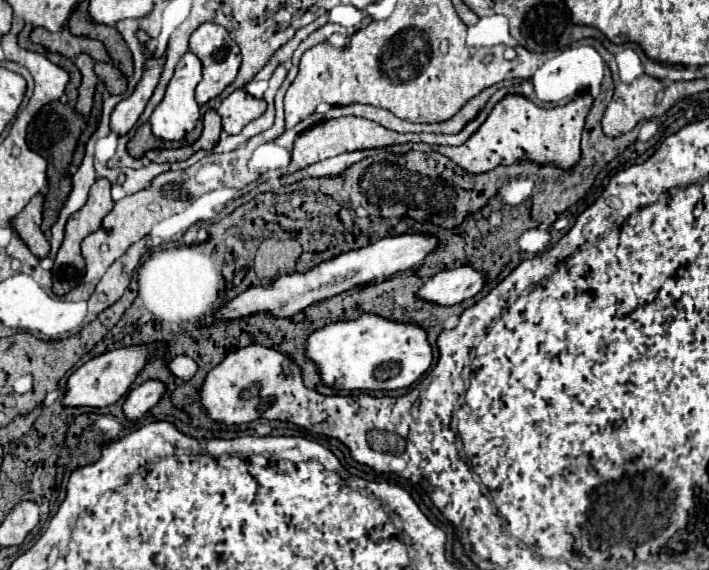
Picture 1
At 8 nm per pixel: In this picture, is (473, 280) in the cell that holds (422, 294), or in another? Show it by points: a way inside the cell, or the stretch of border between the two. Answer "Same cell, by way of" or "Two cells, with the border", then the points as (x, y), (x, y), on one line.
Same cell, by way of (433, 290)

